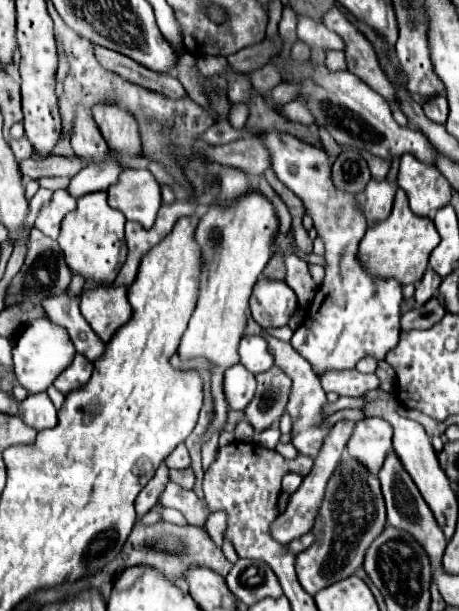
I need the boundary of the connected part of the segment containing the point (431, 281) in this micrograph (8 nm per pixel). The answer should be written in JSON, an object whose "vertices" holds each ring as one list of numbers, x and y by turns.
{"vertices":[[428,269,422,277,422,281,416,285,416,293,414,293,414,299,416,299,416,305,424,305,430,297,436,295,438,287,440,287,442,279,440,275,436,275,432,269]]}

